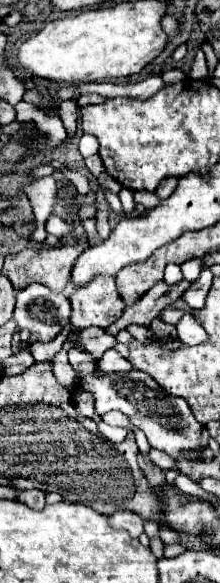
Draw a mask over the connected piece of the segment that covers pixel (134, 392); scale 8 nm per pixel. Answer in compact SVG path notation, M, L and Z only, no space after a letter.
M127 371L127 373L93 373L81 379L81 389L89 391L95 399L95 411L105 415L111 409L119 409L131 419L131 425L141 429L147 435L147 441L153 449L167 451L171 457L185 457L187 449L199 445L199 437L203 425L193 417L189 405L181 397L173 397L165 393L153 377L143 371Z

